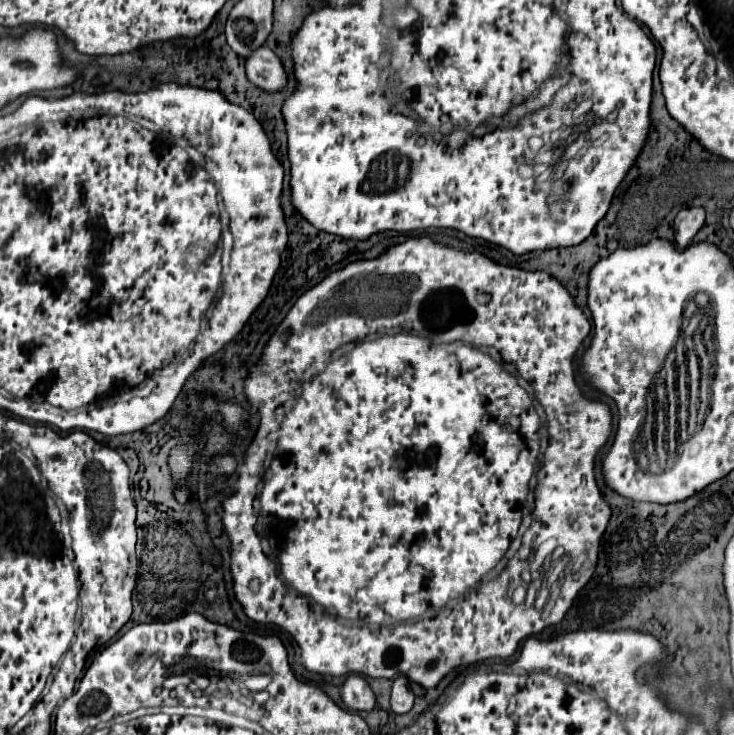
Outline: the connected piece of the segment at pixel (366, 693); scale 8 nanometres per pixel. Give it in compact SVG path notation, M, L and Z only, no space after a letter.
M349 675L341 687L343 703L353 711L373 711L377 705L375 693L361 675Z

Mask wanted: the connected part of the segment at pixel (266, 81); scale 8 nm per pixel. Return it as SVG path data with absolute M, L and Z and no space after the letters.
M265 45L261 49L255 49L247 57L245 69L247 69L247 79L255 87L259 87L267 93L281 91L289 83L289 77L287 77L287 71L285 71L281 59Z

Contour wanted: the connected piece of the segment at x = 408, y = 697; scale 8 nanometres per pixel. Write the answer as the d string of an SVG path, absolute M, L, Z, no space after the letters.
M397 677L393 681L393 691L391 691L391 709L397 715L409 713L414 704L415 695L409 689L409 681L405 677Z

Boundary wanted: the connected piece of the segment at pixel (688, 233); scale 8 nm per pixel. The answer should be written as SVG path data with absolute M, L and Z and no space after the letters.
M691 207L691 209L681 211L675 217L675 225L673 225L677 247L687 249L695 233L703 227L703 223L705 223L705 211L701 207Z

